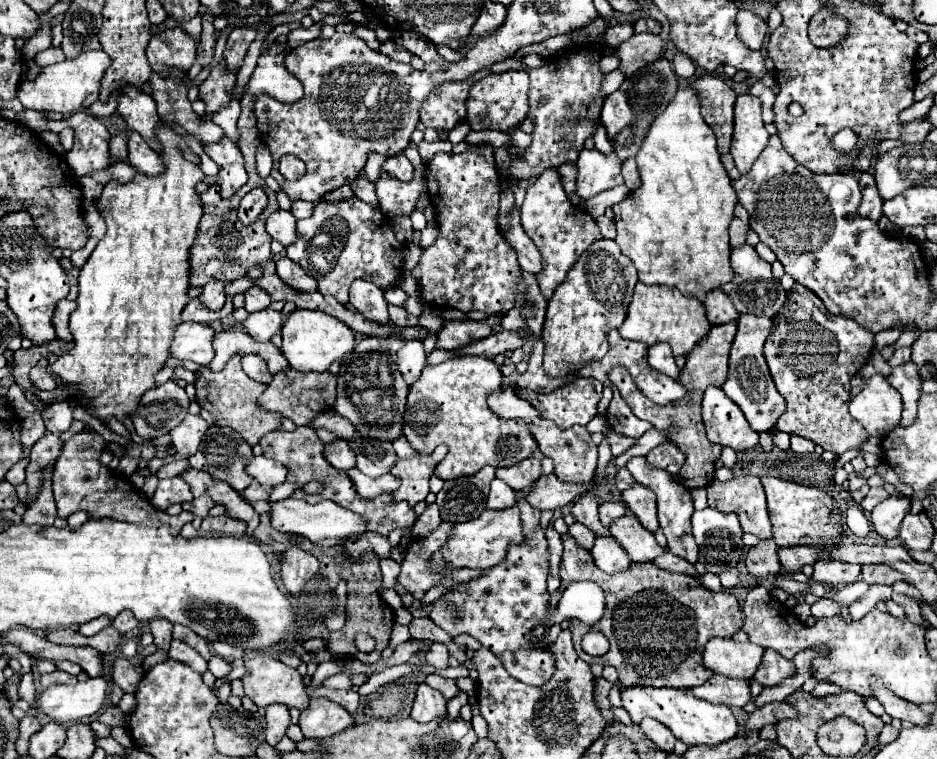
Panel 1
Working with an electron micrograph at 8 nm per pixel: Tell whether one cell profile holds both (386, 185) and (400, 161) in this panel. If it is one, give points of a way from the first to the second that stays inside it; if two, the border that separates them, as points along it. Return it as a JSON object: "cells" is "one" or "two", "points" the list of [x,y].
{"cells":"two","points":[[381,171],[388,172],[391,176],[395,176],[395,178],[398,178],[399,180],[405,182],[412,180],[414,177]]}

